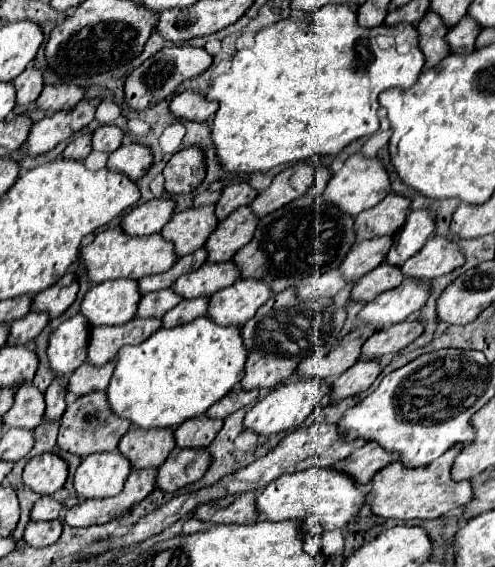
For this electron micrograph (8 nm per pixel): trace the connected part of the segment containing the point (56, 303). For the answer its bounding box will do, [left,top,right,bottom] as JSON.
[31,272,79,320]

